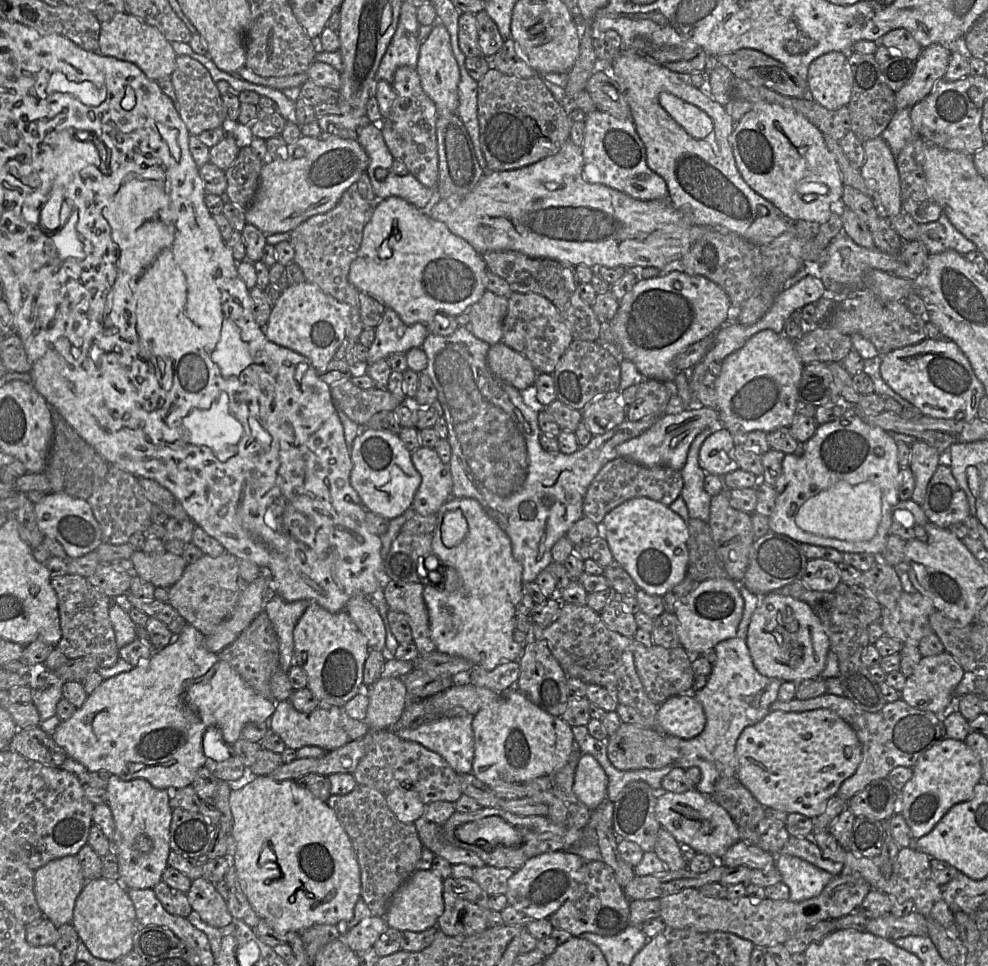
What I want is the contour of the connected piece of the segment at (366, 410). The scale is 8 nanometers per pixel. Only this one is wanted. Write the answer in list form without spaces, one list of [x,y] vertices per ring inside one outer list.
[[[350,379],[330,386],[332,401],[337,410],[342,411],[348,418],[359,426],[365,426],[370,418],[381,411],[394,411],[404,403],[404,399],[398,399],[387,388],[361,389]]]

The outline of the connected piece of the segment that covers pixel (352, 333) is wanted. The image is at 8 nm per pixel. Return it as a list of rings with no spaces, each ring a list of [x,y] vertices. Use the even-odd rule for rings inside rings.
[[[354,183],[343,193],[333,209],[310,217],[290,232],[290,243],[295,251],[293,261],[302,269],[306,281],[317,285],[323,292],[351,307],[351,323],[346,338],[355,343],[358,343],[364,325],[360,318],[360,292],[349,281],[348,275],[361,246],[364,227],[371,219],[379,200],[382,199],[365,200]]]

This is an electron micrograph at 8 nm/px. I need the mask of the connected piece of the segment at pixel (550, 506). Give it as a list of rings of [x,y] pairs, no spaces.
[[[470,321],[448,336],[429,333],[421,347],[428,360],[425,372],[437,389],[447,422],[447,440],[451,446],[449,468],[453,482],[451,497],[472,498],[481,504],[510,538],[512,554],[523,567],[523,583],[533,582],[553,561],[553,545],[566,535],[576,521],[584,517],[583,501],[587,489],[601,468],[619,457],[617,446],[639,436],[662,415],[649,415],[638,421],[624,420],[606,433],[593,436],[587,446],[574,453],[548,453],[539,441],[542,432],[538,424],[538,412],[525,404],[518,389],[490,370],[487,354],[491,346],[471,333]]]

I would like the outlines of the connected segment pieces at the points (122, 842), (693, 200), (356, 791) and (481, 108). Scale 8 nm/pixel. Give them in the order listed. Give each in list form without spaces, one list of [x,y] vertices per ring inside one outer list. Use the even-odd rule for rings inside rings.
[[[110,775],[106,791],[115,823],[112,850],[118,858],[120,883],[126,889],[153,889],[162,881],[171,852],[171,791],[157,789],[142,778],[124,781],[116,775]]]
[[[620,52],[611,62],[611,68],[628,101],[631,120],[645,145],[647,165],[665,180],[668,200],[689,224],[737,234],[757,247],[769,244],[790,230],[794,222],[756,193],[742,178],[729,143],[736,123],[725,106],[685,82],[677,73],[639,55]],[[710,133],[715,135],[718,149],[713,149],[707,142],[706,137]]]
[[[357,784],[345,795],[330,795],[326,804],[335,812],[347,832],[360,868],[360,898],[373,916],[386,913],[392,897],[415,872],[423,845],[414,824],[399,821],[387,805],[385,795],[365,785]]]
[[[489,69],[478,81],[478,120],[480,144],[487,161],[486,171],[507,171],[520,169],[556,155],[570,137],[571,121],[562,105],[554,98],[540,75],[519,78]]]

